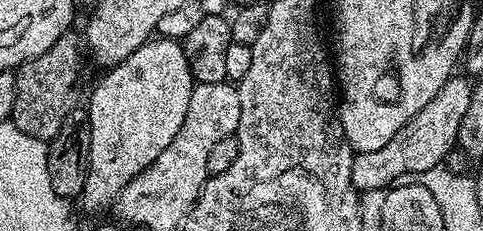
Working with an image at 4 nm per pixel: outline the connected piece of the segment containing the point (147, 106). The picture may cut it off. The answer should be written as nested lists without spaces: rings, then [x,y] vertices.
[[[167,37],[145,41],[128,59],[107,68],[90,93],[90,166],[80,204],[90,213],[109,210],[115,199],[176,139],[196,84],[181,44]]]

